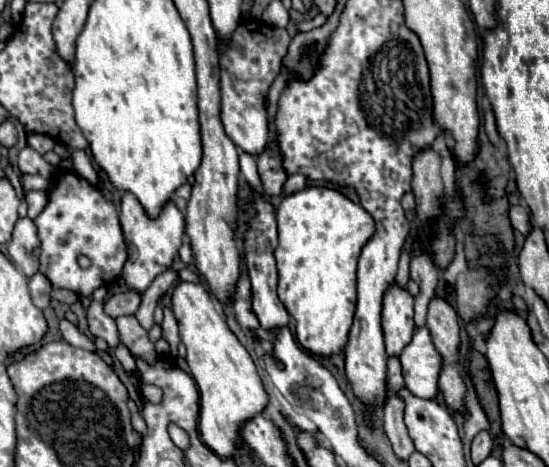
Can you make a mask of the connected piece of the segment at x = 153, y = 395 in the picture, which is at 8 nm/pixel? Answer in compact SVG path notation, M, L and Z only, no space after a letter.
M140 383L138 385L138 393L150 401L150 403L160 403L162 401L162 389L156 387L156 385L146 385L146 383Z

